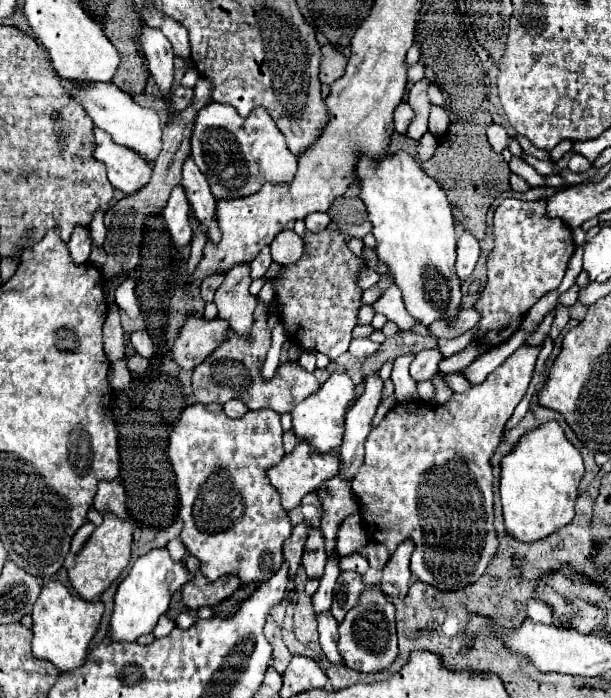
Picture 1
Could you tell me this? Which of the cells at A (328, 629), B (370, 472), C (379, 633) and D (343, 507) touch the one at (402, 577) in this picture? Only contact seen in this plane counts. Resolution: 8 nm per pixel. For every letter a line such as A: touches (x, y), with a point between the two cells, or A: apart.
A: apart
B: touches (410, 557)
C: touches (383, 592)
D: apart

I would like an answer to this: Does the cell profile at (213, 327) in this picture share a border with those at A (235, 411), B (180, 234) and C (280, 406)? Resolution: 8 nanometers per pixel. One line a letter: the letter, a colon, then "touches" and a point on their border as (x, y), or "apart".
A: apart
B: apart
C: touches (213, 352)

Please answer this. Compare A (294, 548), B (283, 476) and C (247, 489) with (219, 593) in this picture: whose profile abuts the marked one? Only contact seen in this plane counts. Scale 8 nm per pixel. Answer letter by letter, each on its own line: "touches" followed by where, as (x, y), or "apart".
A: apart
B: apart
C: touches (207, 577)

